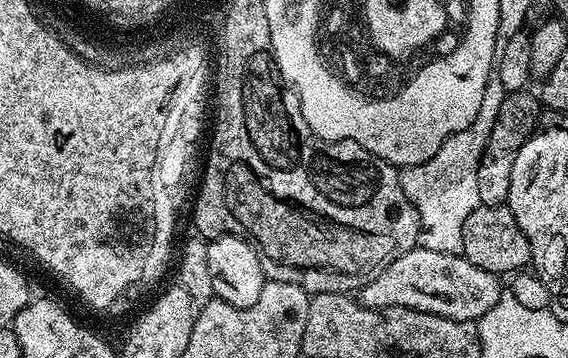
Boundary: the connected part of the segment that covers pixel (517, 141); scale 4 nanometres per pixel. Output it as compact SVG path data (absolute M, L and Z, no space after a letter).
M516 90L504 94L501 109L497 109L497 117L493 121L493 129L487 138L485 149L477 165L477 193L480 204L498 207L506 204L509 193L509 173L513 173L513 157L517 157L517 149L525 145L525 141L535 130L541 118L541 103L534 94L526 95L526 90Z

